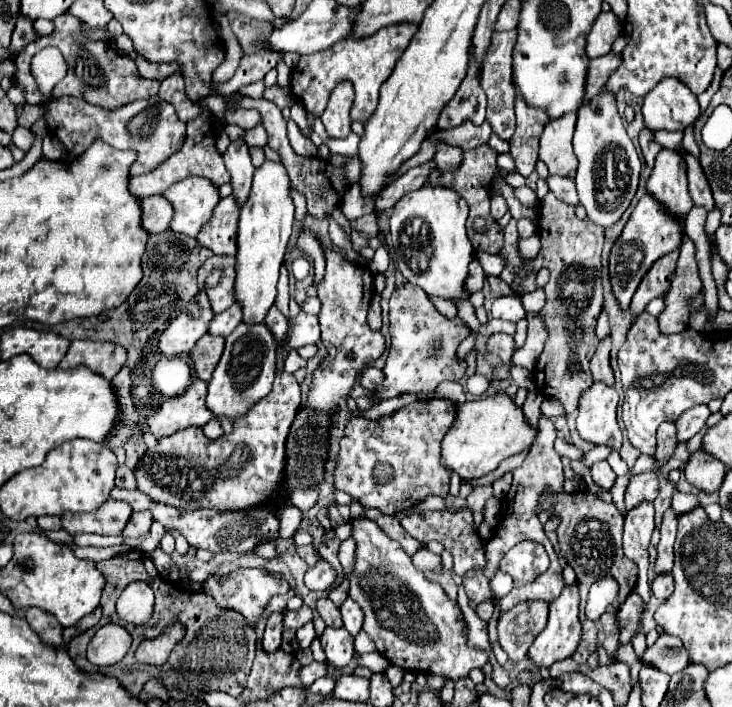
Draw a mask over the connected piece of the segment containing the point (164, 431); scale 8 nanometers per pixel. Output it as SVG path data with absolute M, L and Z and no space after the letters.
M195 378L181 396L165 400L157 408L157 412L147 418L147 430L155 438L163 438L189 426L203 428L213 418L213 414L205 406L205 396L207 382Z

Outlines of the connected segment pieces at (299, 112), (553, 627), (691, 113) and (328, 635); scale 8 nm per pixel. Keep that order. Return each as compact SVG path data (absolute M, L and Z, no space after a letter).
M297 102L293 108L291 108L291 120L299 126L299 132L303 134L303 136L311 136L311 128L309 128L309 124L307 124L307 112L305 112L305 108L303 108L303 104L301 102Z
M573 584L571 588L563 588L561 596L549 604L549 622L527 650L527 658L535 664L535 668L549 668L559 660L571 658L571 654L577 650L581 642L581 634L583 628L579 622L579 586Z
M663 78L643 100L643 120L651 130L685 130L699 116L697 96L675 78Z
M325 628L323 636L319 638L325 650L327 662L337 670L343 670L353 658L353 638L345 628Z

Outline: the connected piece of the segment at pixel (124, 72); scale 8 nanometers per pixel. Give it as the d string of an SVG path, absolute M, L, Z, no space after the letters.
M61 14L59 18L55 18L55 26L57 28L55 28L55 32L51 36L43 36L43 38L31 42L15 58L15 64L17 64L15 84L25 90L27 104L41 104L41 102L45 102L43 94L39 92L39 88L37 88L37 84L35 84L31 72L29 72L29 62L35 56L37 48L45 48L45 46L57 46L61 50L61 54L65 56L67 64L69 64L67 76L51 92L53 98L59 98L59 96L75 96L75 98L83 98L85 102L89 102L93 106L117 108L117 106L125 106L129 102L135 102L137 98L151 98L151 96L157 94L159 82L157 80L141 78L133 60L129 60L121 52L113 50L111 44L105 44L105 42L89 42L87 38L83 38L79 34L81 22L77 18L73 18L71 14Z

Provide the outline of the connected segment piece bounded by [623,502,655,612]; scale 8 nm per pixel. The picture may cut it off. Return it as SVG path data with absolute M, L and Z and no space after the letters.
M643 502L635 510L627 512L625 516L625 534L623 534L623 550L629 560L633 560L639 568L639 578L635 592L643 602L643 612L647 612L647 604L651 598L651 584L649 584L649 554L647 546L653 534L653 504Z

